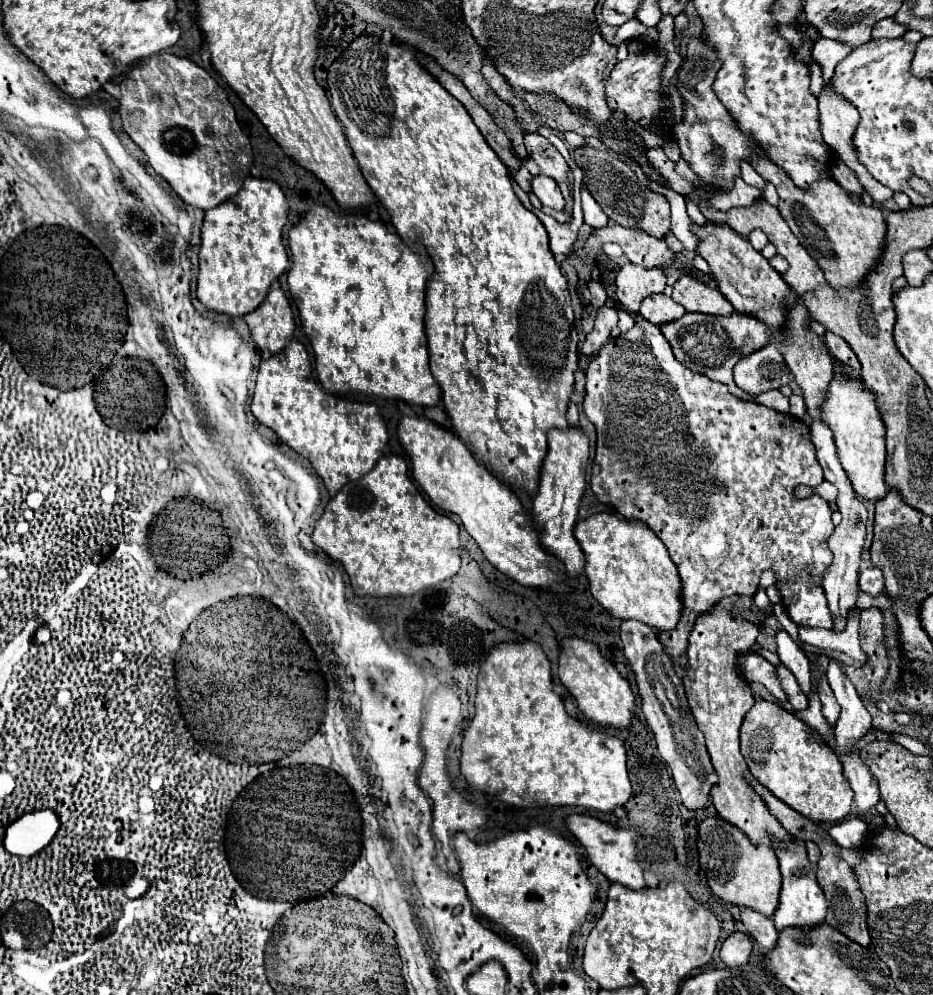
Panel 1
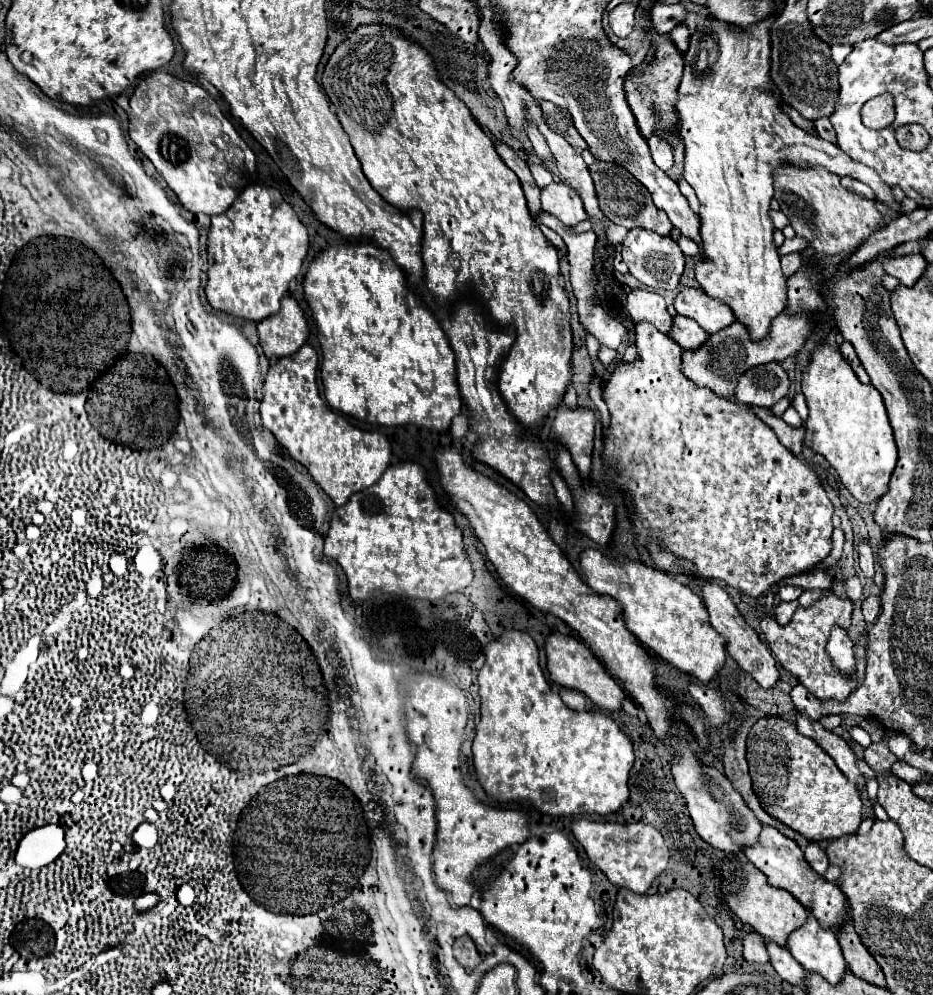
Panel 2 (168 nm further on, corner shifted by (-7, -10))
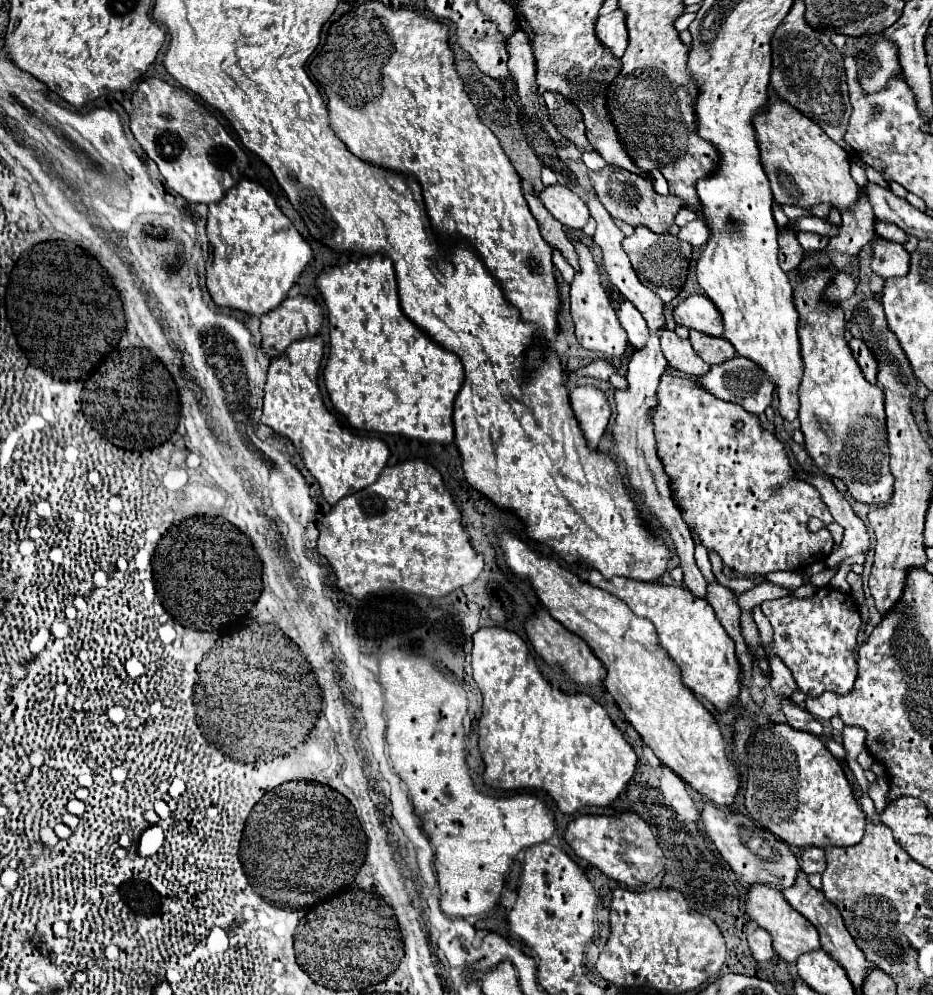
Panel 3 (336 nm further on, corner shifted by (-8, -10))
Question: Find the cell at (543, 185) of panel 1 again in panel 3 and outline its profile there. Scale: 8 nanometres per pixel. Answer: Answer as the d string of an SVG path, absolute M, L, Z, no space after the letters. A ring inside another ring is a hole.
M562 184L546 186L538 196L540 196L542 204L546 206L546 210L558 222L562 222L568 228L580 230L590 218L586 202L578 194L574 194L570 188L562 186Z

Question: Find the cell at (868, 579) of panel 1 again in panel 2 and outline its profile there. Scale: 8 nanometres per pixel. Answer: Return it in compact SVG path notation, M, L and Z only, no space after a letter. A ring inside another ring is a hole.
M859 540L857 542L857 552L859 552L859 566L861 566L861 570L865 572L865 576L873 578L873 574L875 574L875 570L873 570L875 560L873 560L873 550L871 550L869 542L867 540Z

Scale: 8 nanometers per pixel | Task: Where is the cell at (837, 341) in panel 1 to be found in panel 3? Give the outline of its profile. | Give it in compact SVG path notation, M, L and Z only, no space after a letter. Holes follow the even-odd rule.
M852 338L852 340L848 342L848 346L850 346L850 350L852 350L852 354L854 354L856 362L858 362L858 366L862 368L864 378L866 378L870 384L876 382L876 370L878 370L878 366L876 366L876 360L872 358L872 352L870 352L858 338Z

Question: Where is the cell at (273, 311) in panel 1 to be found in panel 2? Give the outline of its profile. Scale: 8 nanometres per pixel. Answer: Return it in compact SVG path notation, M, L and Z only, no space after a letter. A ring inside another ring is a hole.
M285 296L281 300L281 310L261 320L257 330L259 344L267 358L283 358L297 352L309 336L307 318L291 296Z

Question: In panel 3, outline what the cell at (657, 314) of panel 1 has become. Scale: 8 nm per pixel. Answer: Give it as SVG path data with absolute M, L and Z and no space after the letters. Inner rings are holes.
M690 330L690 342L696 354L708 364L722 364L724 360L730 360L736 356L734 346L726 338L714 338L698 330Z

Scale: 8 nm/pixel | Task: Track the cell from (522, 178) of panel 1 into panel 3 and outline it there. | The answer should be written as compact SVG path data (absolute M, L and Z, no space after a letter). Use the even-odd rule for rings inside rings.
M574 240L572 244L576 248L580 262L580 270L576 272L570 290L570 310L572 310L572 320L576 324L576 338L588 350L602 352L608 358L620 358L624 354L628 338L624 334L624 328L620 326L620 320L612 307L608 293L600 284L600 270L586 244L582 244L580 240Z

